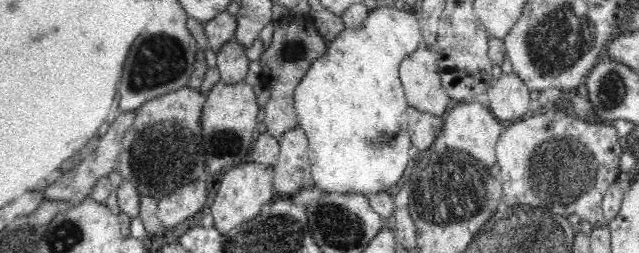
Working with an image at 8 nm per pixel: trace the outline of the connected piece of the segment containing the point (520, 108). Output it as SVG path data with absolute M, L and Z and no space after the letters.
M504 75L494 80L487 92L492 115L503 124L514 123L528 115L530 109L530 90L515 75Z

